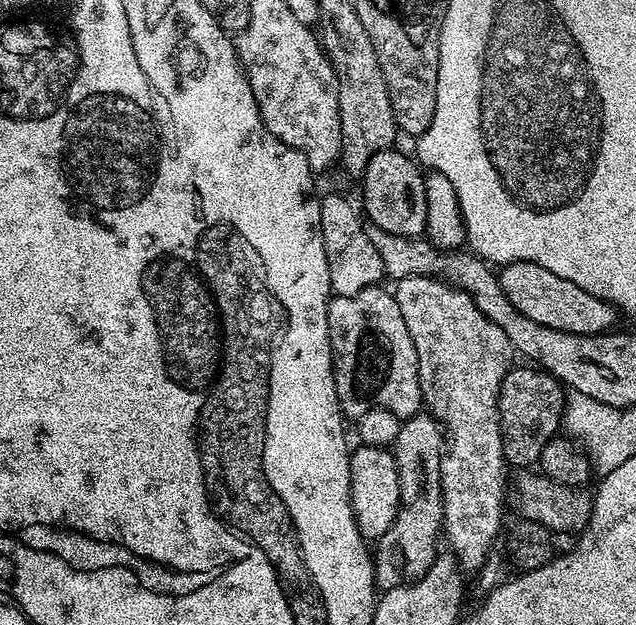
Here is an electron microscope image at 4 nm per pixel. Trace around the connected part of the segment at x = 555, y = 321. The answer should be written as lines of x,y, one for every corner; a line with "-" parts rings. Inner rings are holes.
514,260
502,268
505,269
500,269
499,279
507,302
511,302
519,314
531,318
531,322
571,334
599,336
608,333
614,327
612,324
619,320
619,313
612,304
595,298
595,294
587,294
587,290
575,286
575,282
559,278
559,274
551,274
551,270
539,266
535,260

